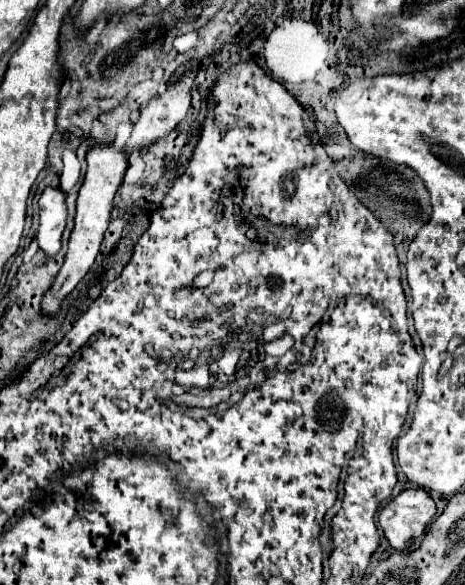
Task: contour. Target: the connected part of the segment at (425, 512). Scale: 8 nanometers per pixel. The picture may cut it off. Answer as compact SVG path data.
M407 488L379 514L379 526L397 552L407 550L435 516L435 502L423 488Z

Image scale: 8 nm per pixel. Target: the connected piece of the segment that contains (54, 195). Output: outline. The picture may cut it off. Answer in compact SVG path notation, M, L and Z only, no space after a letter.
M45 188L39 198L39 228L35 234L35 240L45 256L55 256L59 252L65 218L65 194L59 188Z

